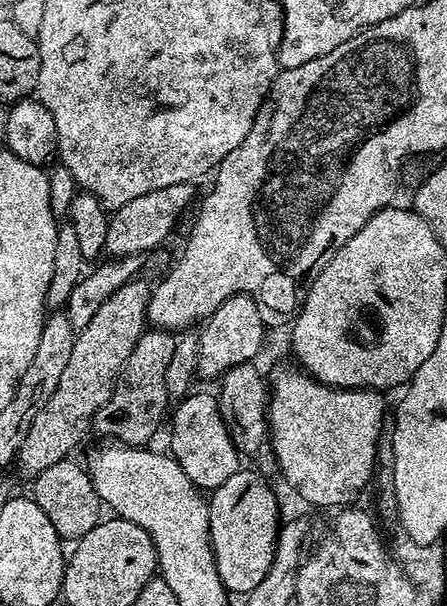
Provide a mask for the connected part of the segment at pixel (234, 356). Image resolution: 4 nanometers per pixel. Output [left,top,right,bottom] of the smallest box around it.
[197,295,266,381]

